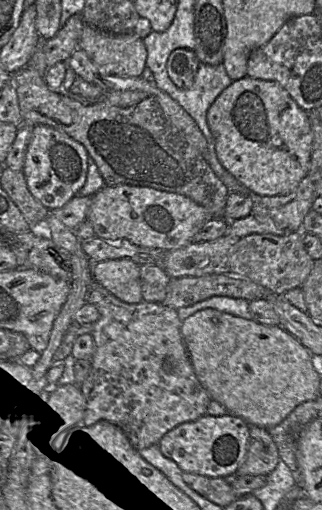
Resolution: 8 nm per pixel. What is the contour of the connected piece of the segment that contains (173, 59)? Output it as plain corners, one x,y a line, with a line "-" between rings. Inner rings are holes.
175,49
170,53
166,62
168,77
179,89
189,89
194,83
199,63
194,50

